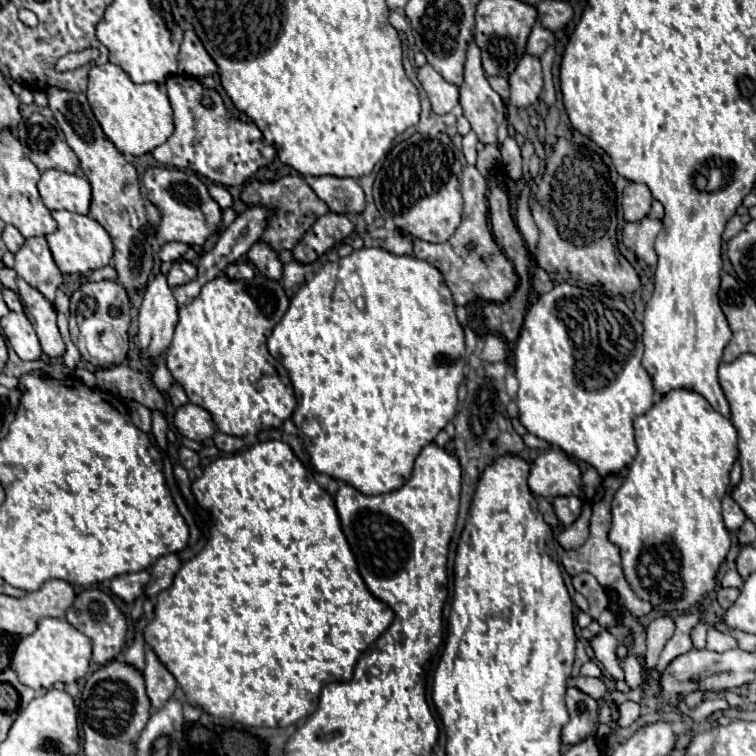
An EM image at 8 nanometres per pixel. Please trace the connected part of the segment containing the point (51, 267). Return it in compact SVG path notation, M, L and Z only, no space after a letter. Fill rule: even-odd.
M28 238L20 252L16 252L14 270L50 302L56 298L56 290L62 288L62 272L50 254L46 238Z

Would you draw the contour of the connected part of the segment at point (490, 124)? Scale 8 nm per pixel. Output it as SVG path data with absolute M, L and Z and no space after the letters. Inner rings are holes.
M474 42L468 46L464 84L460 86L460 106L470 120L482 144L498 144L498 126L504 120L504 102L490 88L484 70L480 68L480 48Z

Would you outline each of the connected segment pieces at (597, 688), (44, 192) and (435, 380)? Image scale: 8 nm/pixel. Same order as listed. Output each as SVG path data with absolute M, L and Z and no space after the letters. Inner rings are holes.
M578 676L576 678L576 688L582 690L584 694L592 696L594 700L600 700L604 696L604 692L606 692L606 686L604 686L604 682L600 678L588 678L588 676Z
M46 170L38 182L38 192L48 210L68 210L76 214L90 212L92 188L84 176Z
M360 248L360 250L354 250L346 258L324 264L322 270L318 274L314 274L312 280L306 282L294 294L288 312L276 324L276 328L268 340L268 350L290 374L294 394L298 400L298 412L296 412L294 420L298 422L298 418L302 414L304 418L316 418L322 428L316 438L308 438L302 434L304 446L306 446L310 460L318 472L324 472L336 480L342 480L364 494L386 494L386 492L400 488L408 480L408 476L412 474L412 468L414 468L414 460L420 454L420 450L436 438L436 434L454 418L456 408L458 408L458 386L464 380L466 348L464 348L464 330L456 318L454 308L456 306L454 306L452 294L450 294L442 274L432 264L428 264L416 256L396 256L396 254L382 250L382 248Z

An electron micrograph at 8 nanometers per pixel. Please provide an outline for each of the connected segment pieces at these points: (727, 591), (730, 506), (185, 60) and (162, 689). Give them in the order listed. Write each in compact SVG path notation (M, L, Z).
M720 588L720 590L718 590L718 604L720 604L724 610L728 610L728 608L736 602L738 594L740 594L738 588Z
M730 494L722 498L722 516L724 516L724 524L728 530L738 530L740 524L744 524L746 520L746 514L742 512L742 508L734 502Z
M186 30L186 34L184 34L184 40L180 46L180 56L178 56L178 70L196 80L202 80L208 74L218 72L216 62L206 52L206 48L202 46L202 42L194 30Z
M146 648L146 668L144 668L144 682L146 682L146 694L152 704L152 712L156 712L168 698L172 698L176 680L168 672L168 668L158 660L154 650Z

